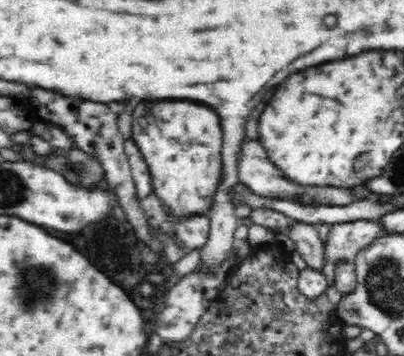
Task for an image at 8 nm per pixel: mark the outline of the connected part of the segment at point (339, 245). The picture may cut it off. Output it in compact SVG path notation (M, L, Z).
M382 218L355 219L331 223L326 240L326 254L332 262L337 259L354 261L355 255L386 233Z

